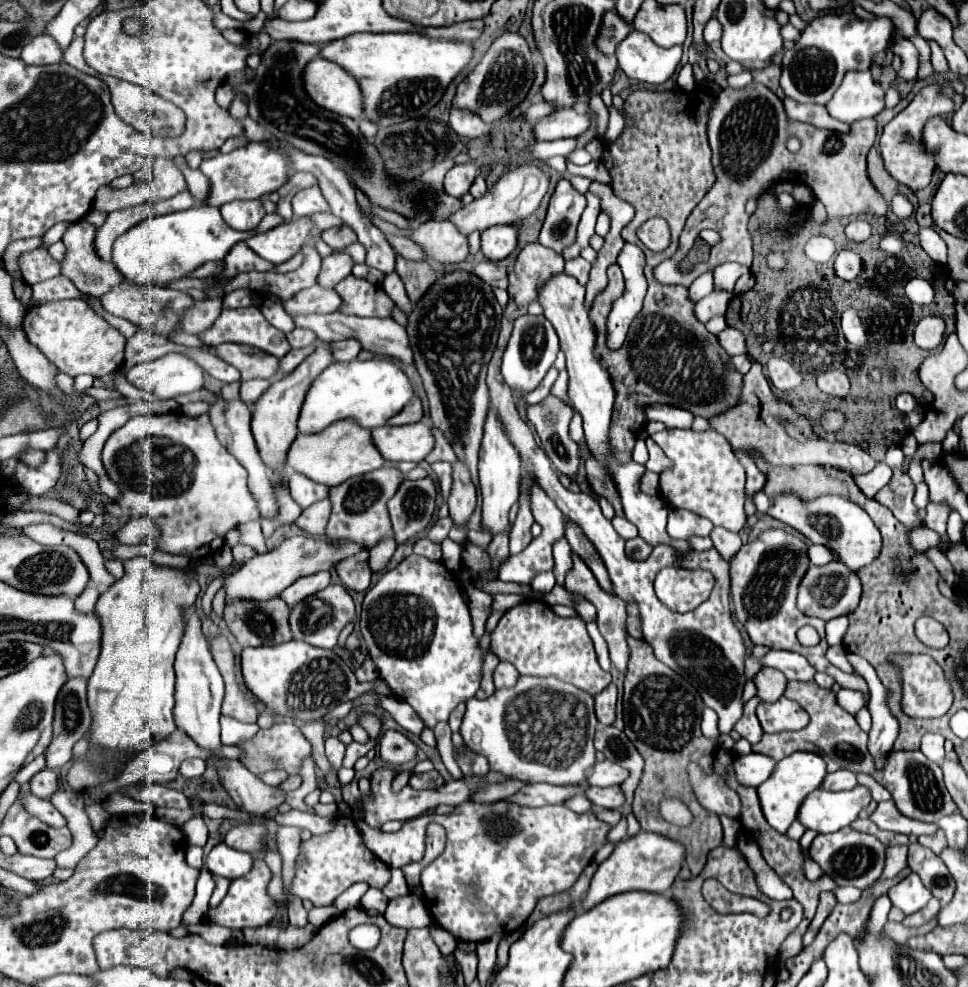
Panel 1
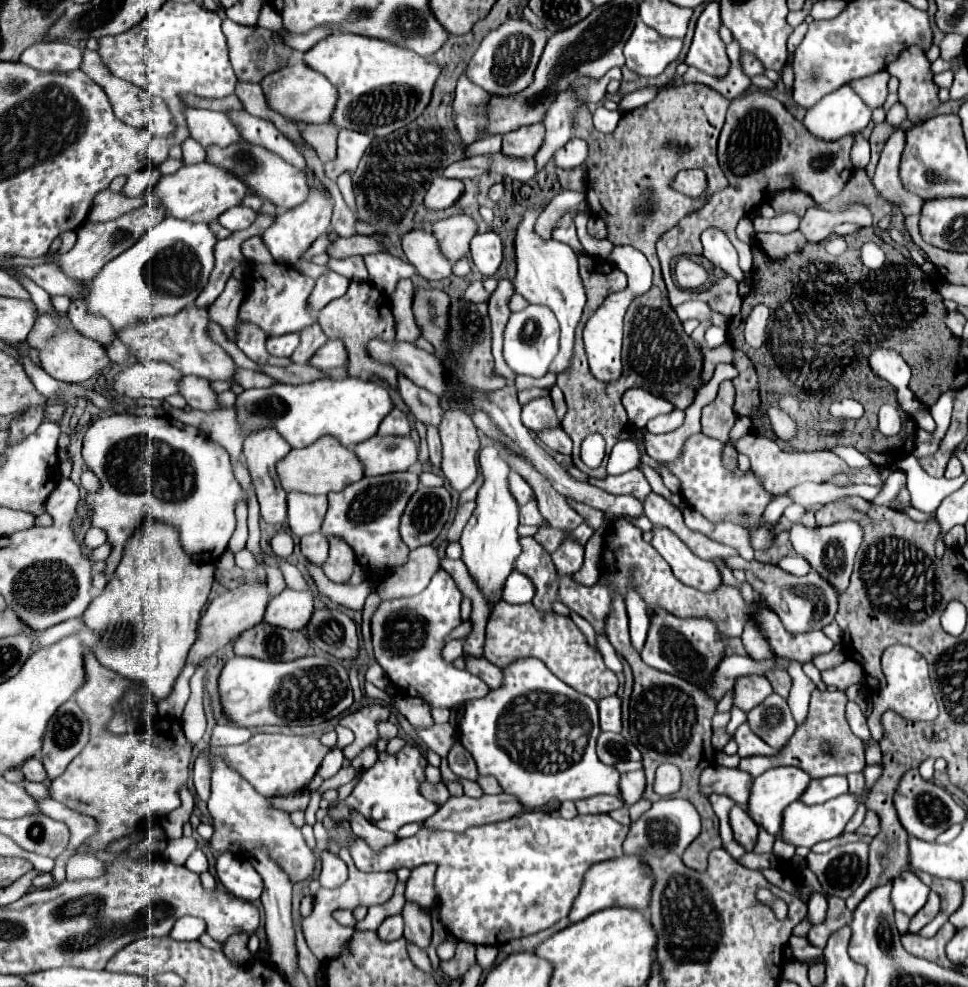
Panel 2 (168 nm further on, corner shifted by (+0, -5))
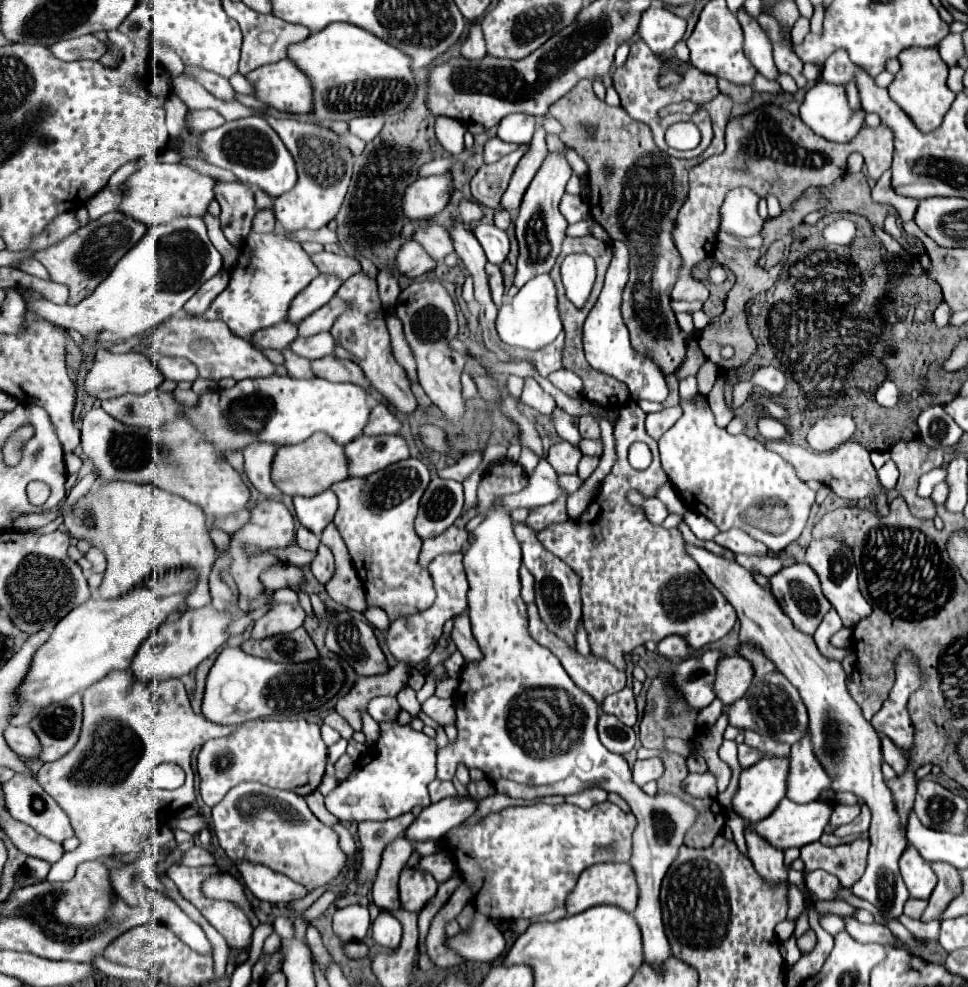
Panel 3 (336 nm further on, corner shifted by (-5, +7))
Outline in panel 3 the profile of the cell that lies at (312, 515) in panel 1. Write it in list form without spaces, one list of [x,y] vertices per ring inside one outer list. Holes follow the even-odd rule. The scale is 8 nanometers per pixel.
[[[319,546],[319,550],[317,550],[317,556],[315,556],[315,560],[311,562],[311,572],[313,572],[313,576],[325,586],[331,578],[333,578],[333,574],[335,574],[335,562],[333,562],[333,554],[331,554],[331,550],[327,548],[327,546]]]

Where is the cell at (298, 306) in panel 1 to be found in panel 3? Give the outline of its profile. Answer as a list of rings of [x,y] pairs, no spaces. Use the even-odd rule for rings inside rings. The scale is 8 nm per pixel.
[[[251,232],[241,248],[237,266],[231,270],[229,286],[211,302],[205,320],[223,320],[235,336],[247,338],[259,328],[267,328],[285,320],[291,300],[315,278],[319,276],[317,266],[305,254],[301,244],[287,240],[285,236],[257,234]]]

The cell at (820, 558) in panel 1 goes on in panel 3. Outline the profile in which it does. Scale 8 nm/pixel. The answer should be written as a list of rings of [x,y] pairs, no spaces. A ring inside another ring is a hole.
[[[735,556],[735,562],[747,568],[749,572],[761,574],[761,576],[773,576],[779,568],[783,568],[783,560],[779,556],[765,556],[765,558],[755,558],[755,556]]]

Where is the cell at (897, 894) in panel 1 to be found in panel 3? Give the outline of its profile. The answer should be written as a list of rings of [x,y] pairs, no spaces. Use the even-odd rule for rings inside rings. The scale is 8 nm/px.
[[[907,846],[899,860],[899,868],[909,894],[913,898],[927,900],[937,884],[937,876],[931,870],[929,862],[923,860],[923,856],[913,846]]]

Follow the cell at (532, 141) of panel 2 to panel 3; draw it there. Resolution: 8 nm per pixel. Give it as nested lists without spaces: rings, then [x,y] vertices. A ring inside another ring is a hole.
[[[523,114],[505,116],[497,126],[497,136],[505,142],[515,144],[529,144],[533,132],[535,132],[535,116],[523,116]]]

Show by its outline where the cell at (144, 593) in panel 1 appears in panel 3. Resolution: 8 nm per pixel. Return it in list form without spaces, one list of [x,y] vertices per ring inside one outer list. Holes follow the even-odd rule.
[[[115,480],[87,492],[77,500],[71,512],[57,512],[57,516],[63,516],[65,532],[71,538],[87,540],[91,546],[103,550],[107,570],[99,586],[99,596],[115,598],[129,592],[137,584],[143,584],[143,580],[147,580],[147,576],[153,572],[189,566],[197,570],[199,582],[189,592],[187,606],[201,608],[211,604],[207,578],[215,564],[215,544],[209,538],[205,512],[201,506],[159,490],[153,484]]]

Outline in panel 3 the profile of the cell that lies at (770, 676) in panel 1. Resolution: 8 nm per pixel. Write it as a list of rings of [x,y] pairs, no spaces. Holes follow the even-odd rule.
[[[723,656],[717,664],[715,674],[715,696],[725,704],[733,704],[739,700],[753,680],[753,668],[751,664],[741,656]]]

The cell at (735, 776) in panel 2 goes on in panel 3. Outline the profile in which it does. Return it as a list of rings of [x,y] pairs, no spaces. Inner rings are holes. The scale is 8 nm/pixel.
[[[711,772],[705,774],[689,774],[683,784],[683,792],[687,792],[693,798],[715,798],[717,796],[717,784],[715,776]]]

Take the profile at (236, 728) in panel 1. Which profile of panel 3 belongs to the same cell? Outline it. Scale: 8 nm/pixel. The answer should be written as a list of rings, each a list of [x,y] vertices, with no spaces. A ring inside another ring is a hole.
[[[123,670],[123,672],[111,672],[103,680],[87,688],[83,692],[83,726],[75,748],[67,752],[63,758],[43,764],[41,770],[37,772],[39,784],[67,812],[75,836],[81,840],[77,850],[65,852],[65,856],[51,866],[47,880],[69,882],[75,874],[77,864],[85,860],[97,860],[111,854],[131,854],[145,850],[147,836],[151,834],[151,830],[159,826],[159,812],[163,810],[179,812],[196,799],[194,772],[189,764],[191,752],[195,748],[201,748],[201,744],[205,744],[209,738],[227,736],[233,730],[235,730],[233,726],[227,728],[219,724],[209,724],[209,720],[203,720],[201,714],[193,714],[187,692],[181,680],[175,678],[159,684],[137,684],[131,672]],[[163,762],[175,762],[187,774],[185,784],[175,792],[167,792],[151,786],[151,772],[157,764]]]

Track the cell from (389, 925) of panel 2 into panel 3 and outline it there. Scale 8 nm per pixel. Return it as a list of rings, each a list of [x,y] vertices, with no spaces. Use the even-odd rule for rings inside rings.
[[[381,912],[381,914],[377,916],[377,920],[373,922],[371,930],[373,930],[373,940],[375,940],[379,946],[387,948],[387,950],[397,948],[399,942],[401,942],[401,924],[399,924],[399,920],[395,920],[391,914]]]

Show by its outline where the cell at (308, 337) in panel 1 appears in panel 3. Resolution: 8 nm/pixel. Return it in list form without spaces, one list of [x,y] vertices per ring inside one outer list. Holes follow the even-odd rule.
[[[279,322],[271,328],[263,328],[259,332],[255,332],[251,336],[251,344],[261,348],[261,350],[267,350],[267,348],[275,348],[275,350],[285,350],[291,340],[295,340],[297,336],[297,328],[295,324],[291,322]]]

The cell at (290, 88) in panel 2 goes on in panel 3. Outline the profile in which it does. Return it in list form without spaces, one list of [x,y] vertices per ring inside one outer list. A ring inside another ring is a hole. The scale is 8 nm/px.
[[[291,60],[267,64],[245,78],[253,86],[253,96],[265,106],[289,114],[311,112],[311,84]]]

